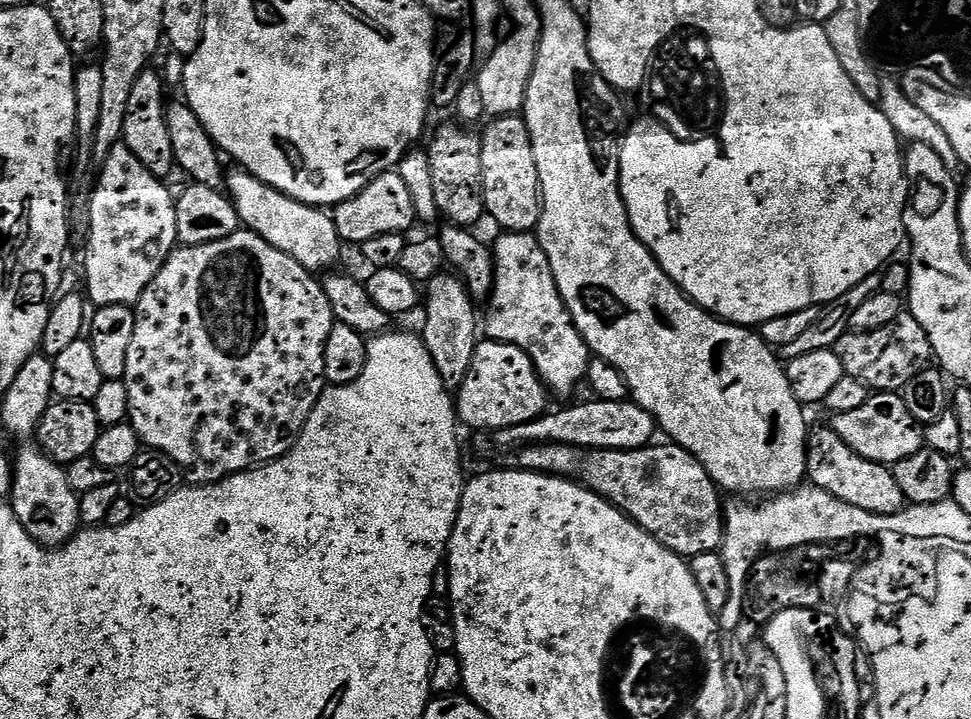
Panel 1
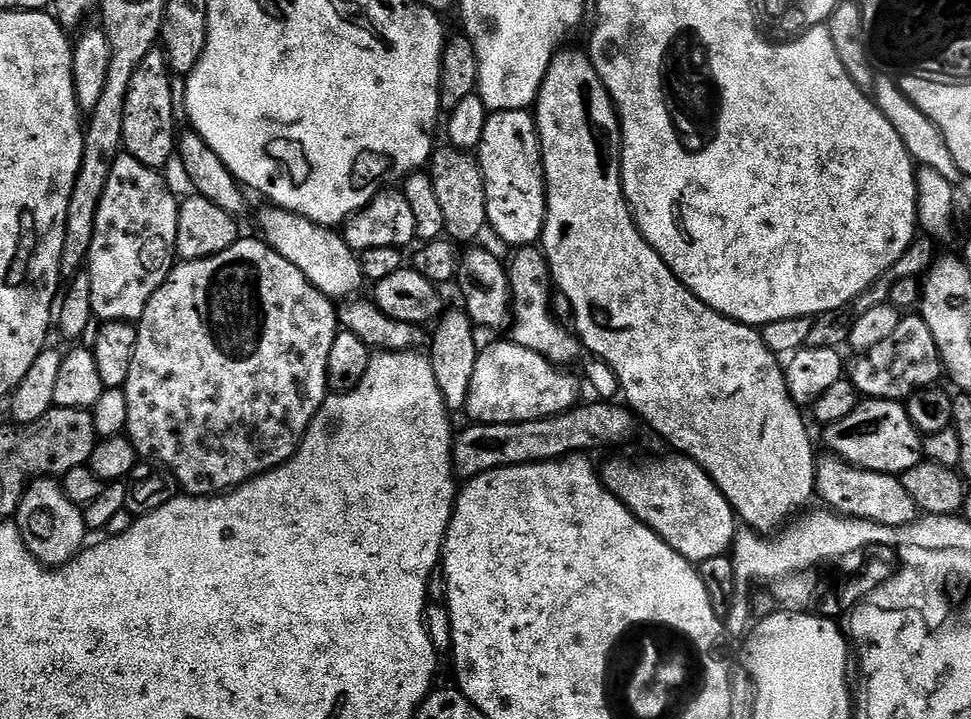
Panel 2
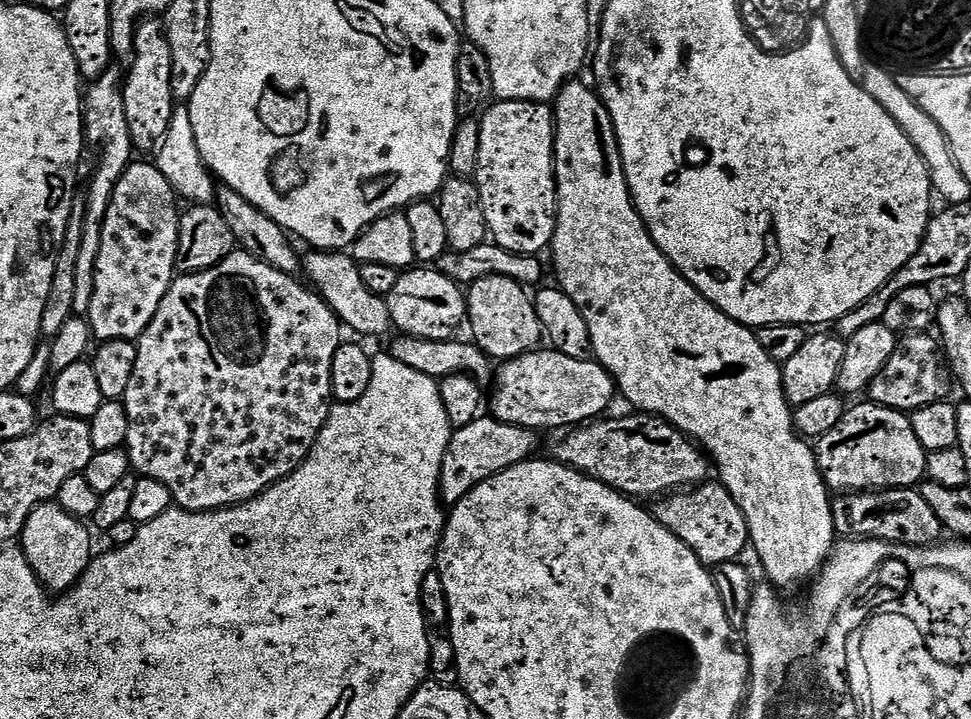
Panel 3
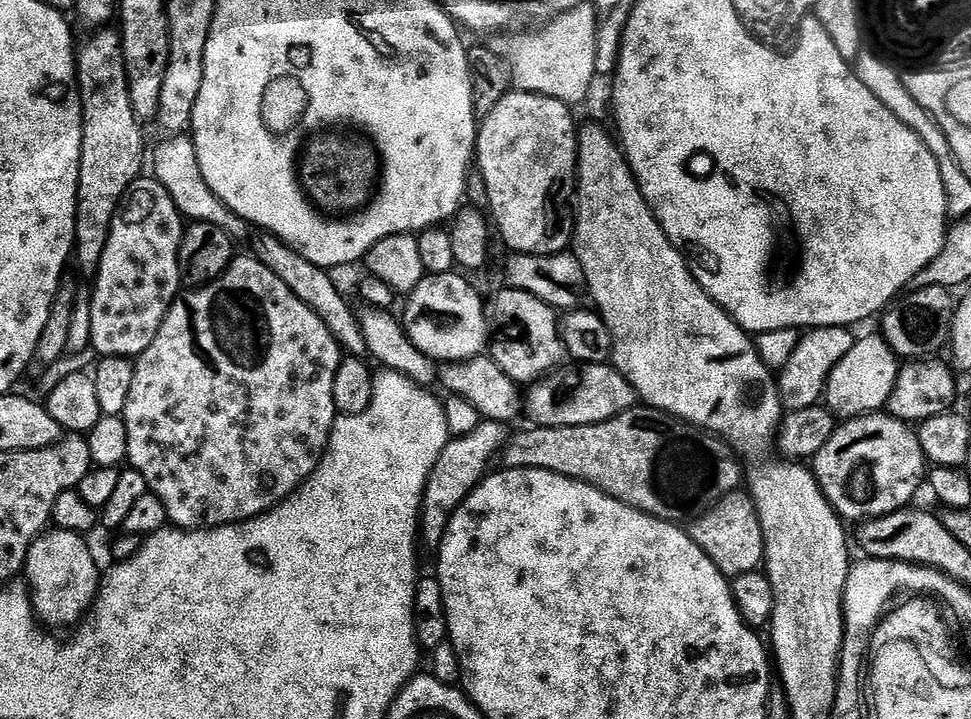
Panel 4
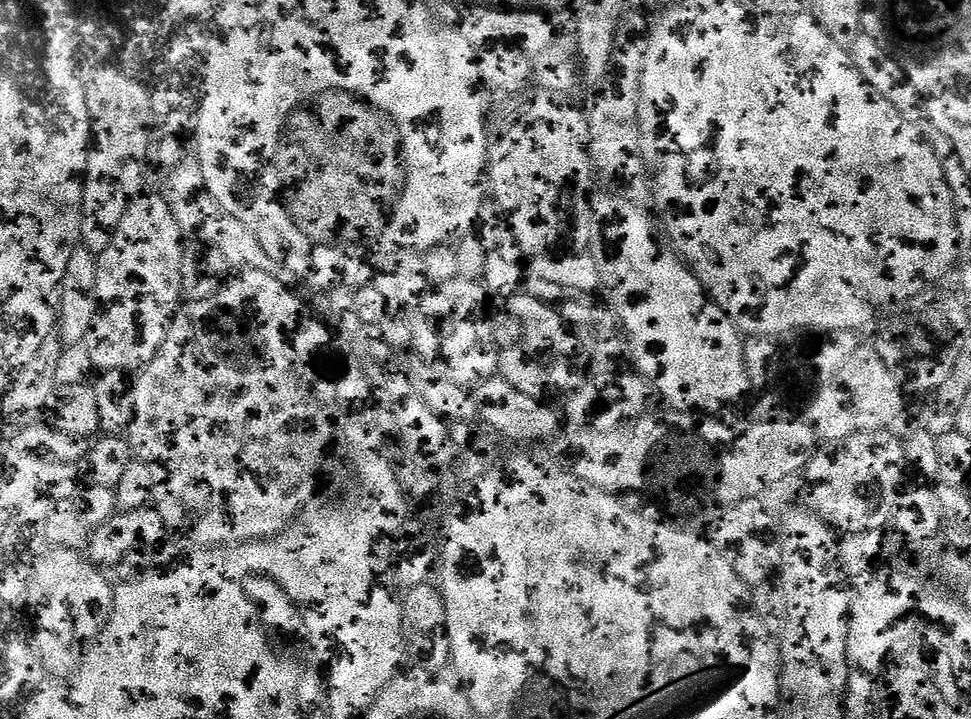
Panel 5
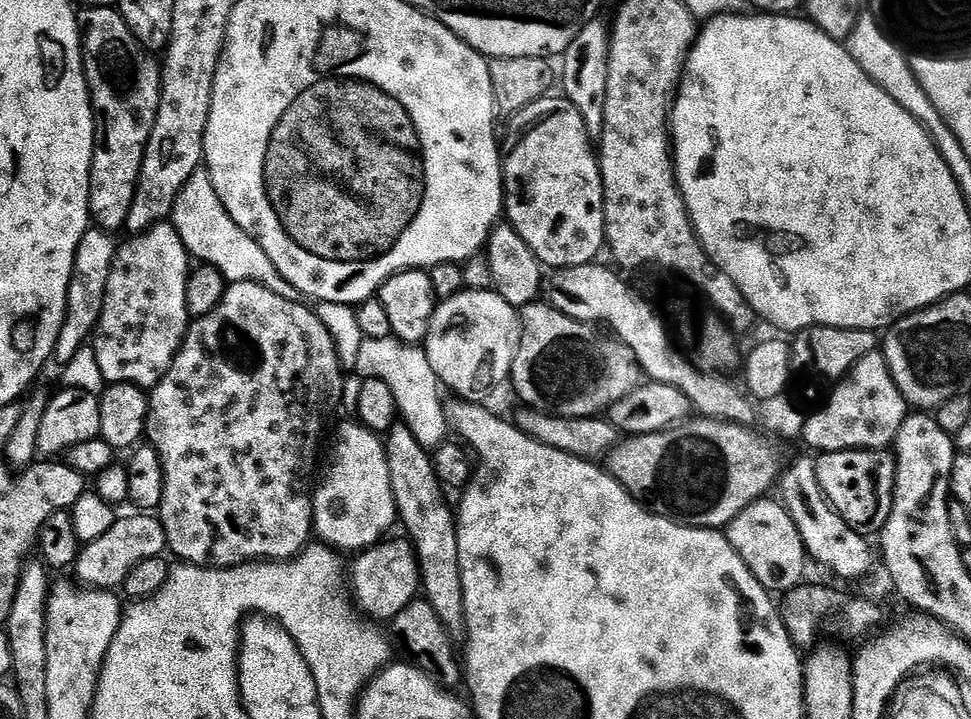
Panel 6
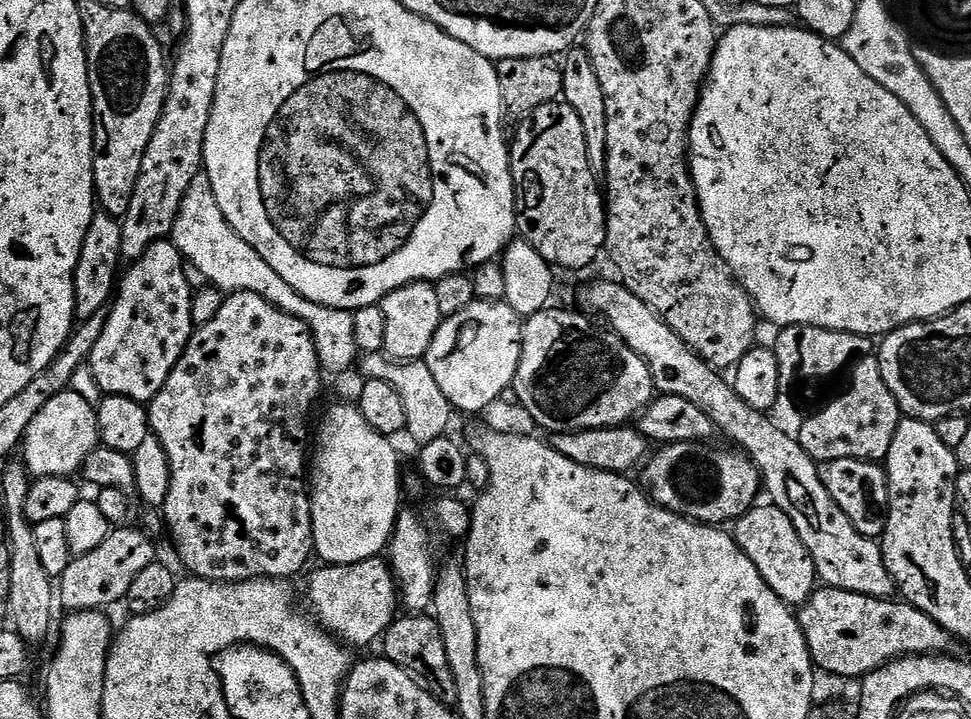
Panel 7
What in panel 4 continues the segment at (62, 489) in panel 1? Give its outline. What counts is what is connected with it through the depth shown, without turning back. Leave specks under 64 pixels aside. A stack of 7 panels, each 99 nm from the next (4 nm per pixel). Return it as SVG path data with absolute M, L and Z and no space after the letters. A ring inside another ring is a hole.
M52 526L40 533L28 551L24 572L32 594L32 611L36 619L49 630L75 629L96 601L102 572L96 569L96 560L84 540L87 539L79 532Z

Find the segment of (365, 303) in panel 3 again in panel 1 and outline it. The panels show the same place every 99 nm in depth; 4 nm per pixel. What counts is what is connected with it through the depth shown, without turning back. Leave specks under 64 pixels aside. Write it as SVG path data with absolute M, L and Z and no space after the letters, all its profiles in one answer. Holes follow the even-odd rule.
M235 171L227 173L226 192L236 207L236 213L240 215L241 225L247 231L258 234L270 242L270 246L282 250L282 254L294 258L294 262L313 274L319 273L319 268L328 270L335 265L332 263L340 256L342 241L331 215L325 209L298 202L274 190L274 186L266 186L266 182L254 178L248 172Z

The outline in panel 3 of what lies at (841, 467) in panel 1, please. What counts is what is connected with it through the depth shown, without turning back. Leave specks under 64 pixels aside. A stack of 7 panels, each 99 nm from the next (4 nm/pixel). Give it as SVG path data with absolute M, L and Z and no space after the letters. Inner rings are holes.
M887 488L881 492L837 495L832 500L832 517L837 533L844 538L881 540L922 547L935 545L942 536L938 518L934 518L934 510L926 506L926 498L922 498L922 494L916 488Z

